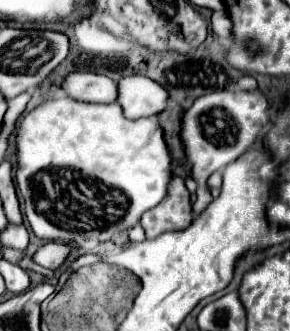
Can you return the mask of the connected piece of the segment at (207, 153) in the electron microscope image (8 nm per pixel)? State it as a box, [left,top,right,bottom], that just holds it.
[180,91,270,215]

